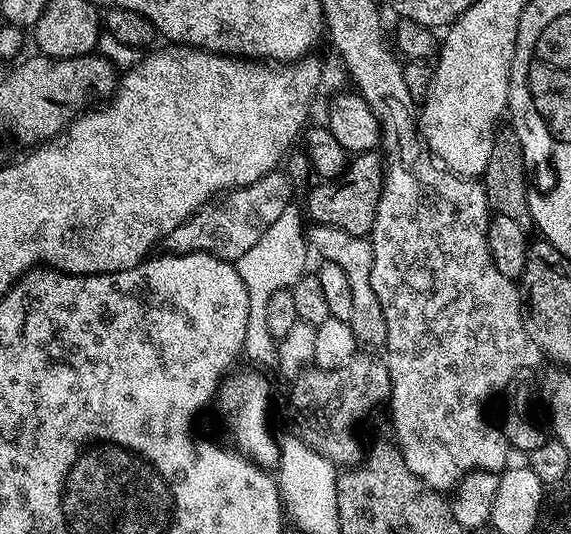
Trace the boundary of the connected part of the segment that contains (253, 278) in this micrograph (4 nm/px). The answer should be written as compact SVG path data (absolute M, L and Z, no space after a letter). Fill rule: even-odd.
M292 204L280 212L280 217L273 222L236 260L240 280L244 280L244 288L248 288L248 328L246 329L246 339L242 345L245 357L255 358L257 365L262 368L273 367L276 362L276 340L268 328L268 300L277 290L289 290L308 272L306 266L306 250L308 254L308 234L302 230L302 218L304 210L301 205Z

